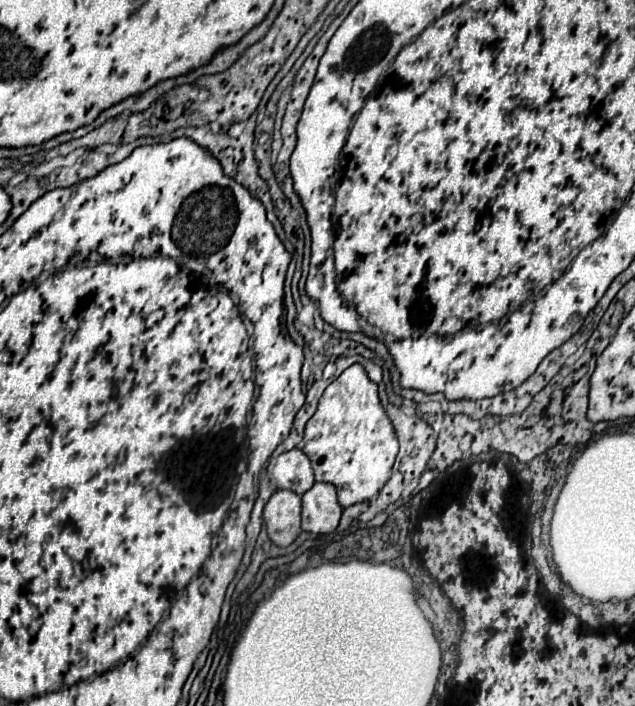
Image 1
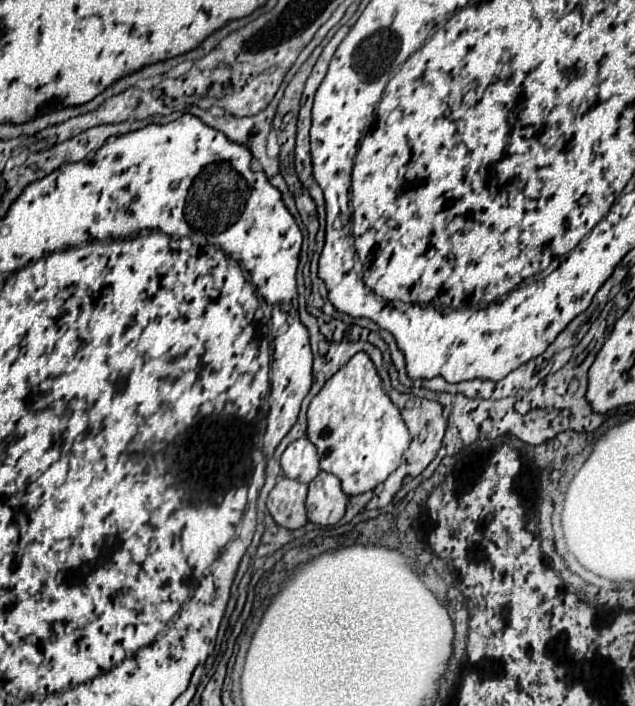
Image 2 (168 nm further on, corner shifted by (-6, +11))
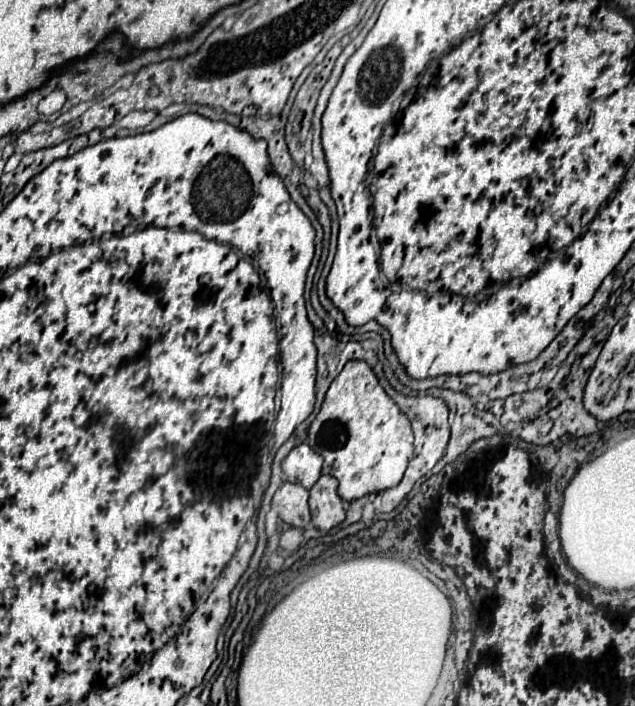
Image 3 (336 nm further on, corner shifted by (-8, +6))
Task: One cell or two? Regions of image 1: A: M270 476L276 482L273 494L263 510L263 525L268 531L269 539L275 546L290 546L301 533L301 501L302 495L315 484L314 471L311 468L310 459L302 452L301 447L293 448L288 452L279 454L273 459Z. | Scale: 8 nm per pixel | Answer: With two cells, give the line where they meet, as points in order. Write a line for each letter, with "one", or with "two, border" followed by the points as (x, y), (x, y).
A: two, border (274, 488), (291, 489), (301, 497)

